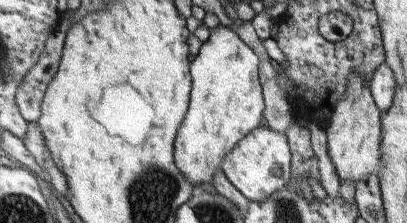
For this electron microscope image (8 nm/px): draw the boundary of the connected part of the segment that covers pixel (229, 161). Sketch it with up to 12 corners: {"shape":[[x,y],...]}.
{"shape":[[256,128],[222,160],[248,200],[265,202],[291,178],[284,134]]}

